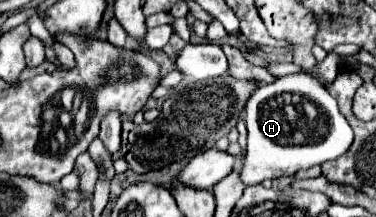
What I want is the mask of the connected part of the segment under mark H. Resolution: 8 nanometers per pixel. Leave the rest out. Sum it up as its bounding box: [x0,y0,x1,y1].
[240,72,354,186]

